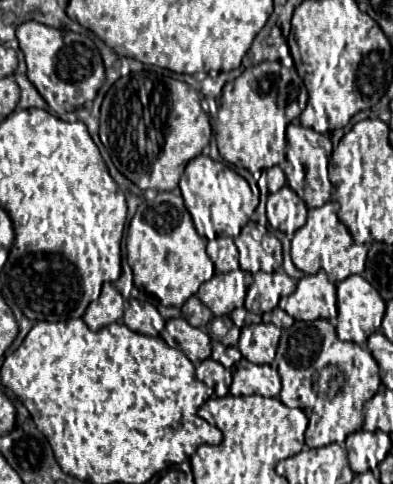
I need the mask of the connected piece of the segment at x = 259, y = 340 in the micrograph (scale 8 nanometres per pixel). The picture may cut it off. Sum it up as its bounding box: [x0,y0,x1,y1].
[238,323,280,363]

